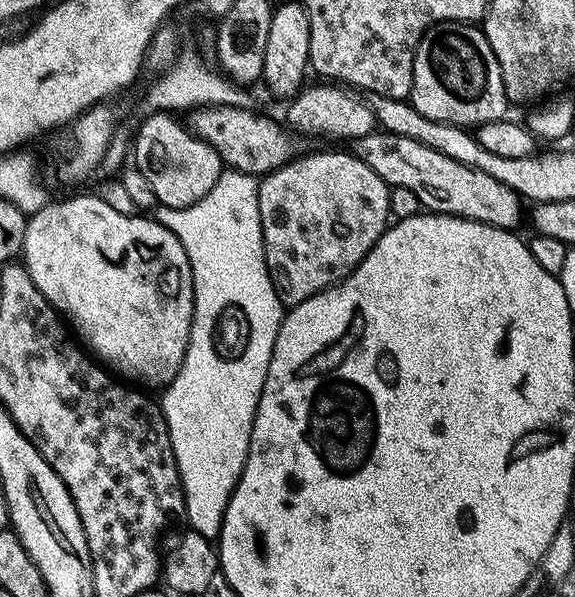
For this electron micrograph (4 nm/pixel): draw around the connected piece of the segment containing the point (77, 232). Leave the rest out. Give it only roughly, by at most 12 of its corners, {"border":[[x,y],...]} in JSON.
{"border":[[99,194],[29,218],[24,268],[105,368],[163,389],[194,285]]}

